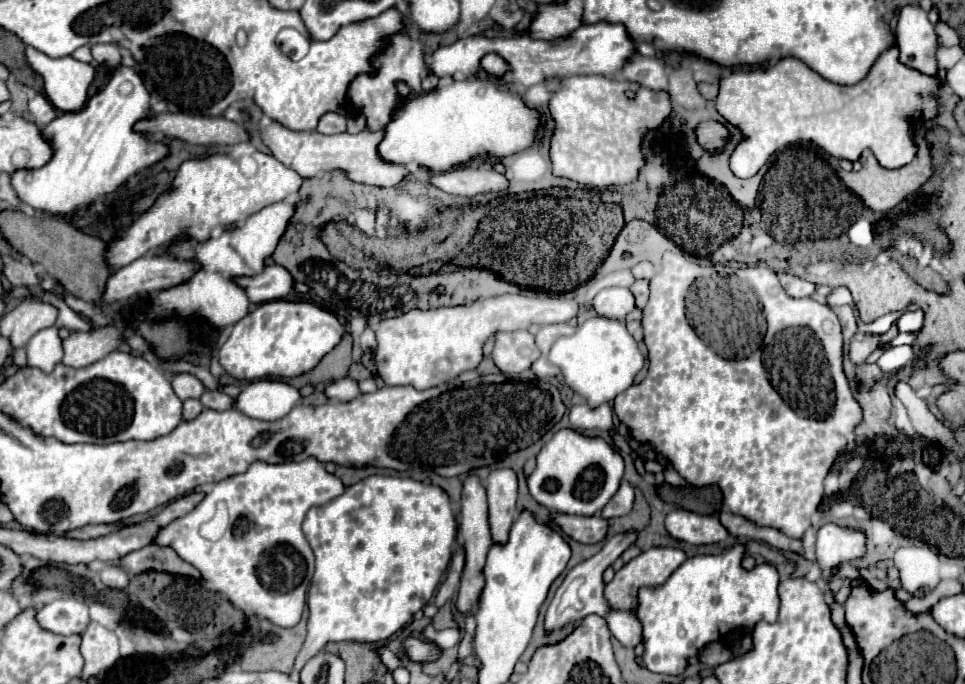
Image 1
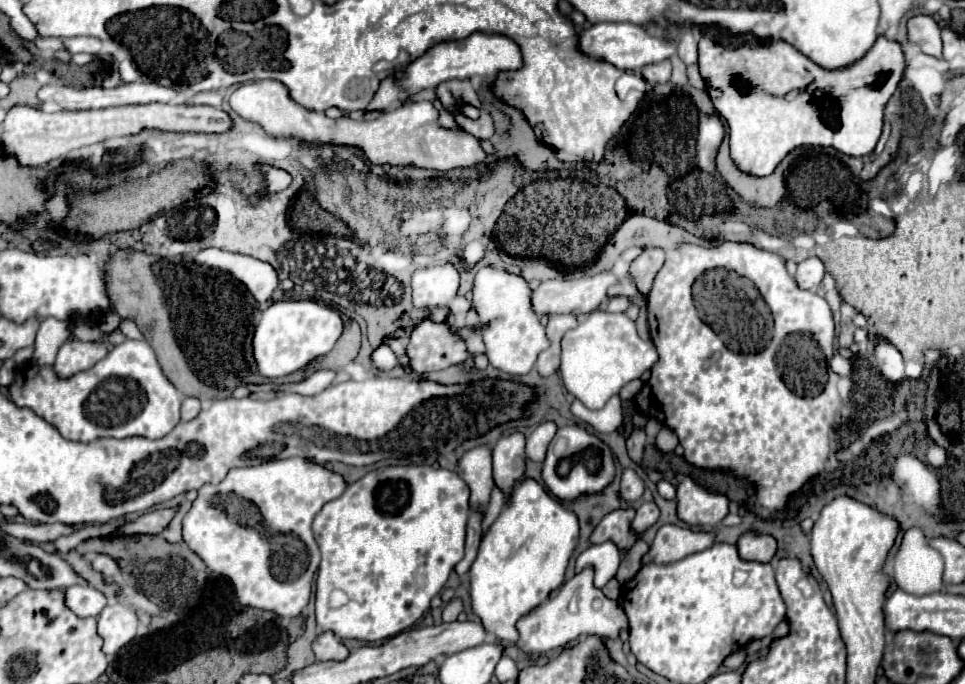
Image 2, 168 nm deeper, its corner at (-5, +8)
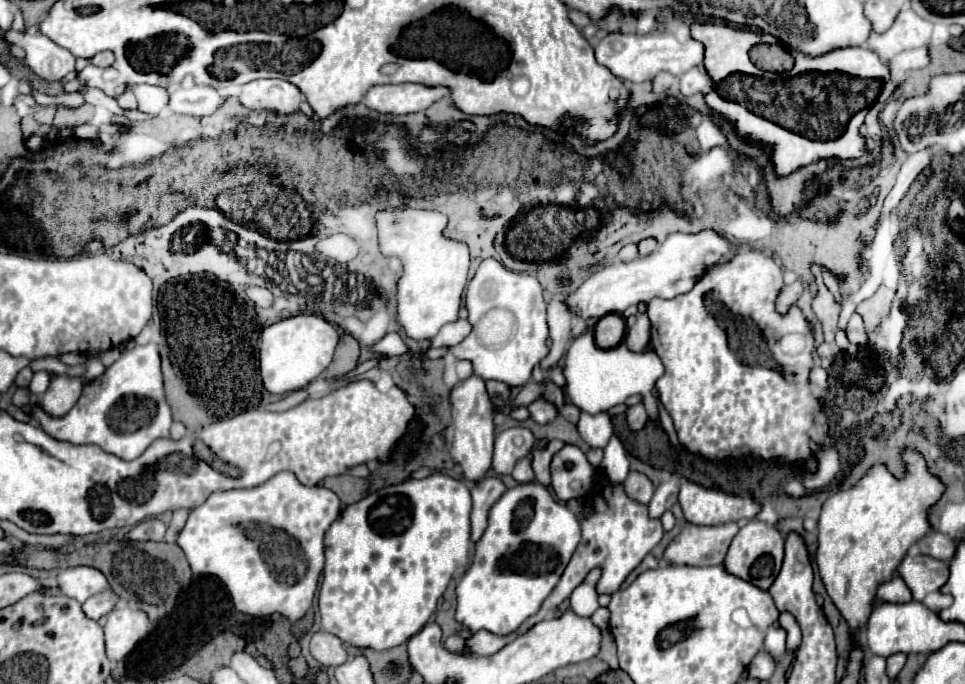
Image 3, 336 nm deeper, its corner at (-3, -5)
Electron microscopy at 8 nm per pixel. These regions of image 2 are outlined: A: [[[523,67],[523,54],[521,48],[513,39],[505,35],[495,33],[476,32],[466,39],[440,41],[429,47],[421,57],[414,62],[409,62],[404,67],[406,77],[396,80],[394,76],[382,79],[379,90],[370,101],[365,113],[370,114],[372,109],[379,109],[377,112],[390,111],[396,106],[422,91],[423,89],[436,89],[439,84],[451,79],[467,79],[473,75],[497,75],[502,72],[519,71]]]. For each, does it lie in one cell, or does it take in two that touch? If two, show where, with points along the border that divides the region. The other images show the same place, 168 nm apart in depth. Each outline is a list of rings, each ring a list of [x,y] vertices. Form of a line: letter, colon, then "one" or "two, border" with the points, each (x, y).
A: one

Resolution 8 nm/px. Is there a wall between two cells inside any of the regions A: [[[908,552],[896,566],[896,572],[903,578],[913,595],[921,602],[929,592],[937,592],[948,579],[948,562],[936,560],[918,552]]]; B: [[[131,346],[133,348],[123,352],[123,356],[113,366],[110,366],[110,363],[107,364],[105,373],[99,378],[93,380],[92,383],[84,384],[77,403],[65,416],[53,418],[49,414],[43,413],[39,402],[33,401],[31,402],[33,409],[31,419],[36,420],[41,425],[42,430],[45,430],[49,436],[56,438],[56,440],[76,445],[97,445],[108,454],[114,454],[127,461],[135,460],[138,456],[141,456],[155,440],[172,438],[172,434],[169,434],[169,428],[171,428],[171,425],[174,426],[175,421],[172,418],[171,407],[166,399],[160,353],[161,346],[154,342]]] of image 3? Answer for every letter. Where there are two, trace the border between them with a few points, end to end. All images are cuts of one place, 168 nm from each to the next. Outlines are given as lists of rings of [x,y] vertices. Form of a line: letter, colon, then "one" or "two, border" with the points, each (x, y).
A: one
B: one

